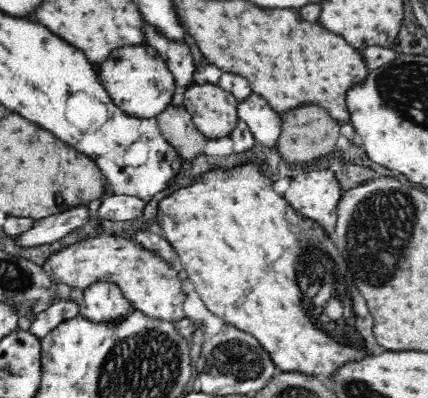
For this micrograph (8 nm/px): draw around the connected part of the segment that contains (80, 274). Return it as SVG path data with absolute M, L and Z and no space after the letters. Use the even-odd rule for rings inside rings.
M124 234L83 236L69 246L49 252L44 268L65 287L85 290L97 283L113 283L123 291L135 310L149 318L169 322L185 318L183 303L186 298L181 291L180 273Z

